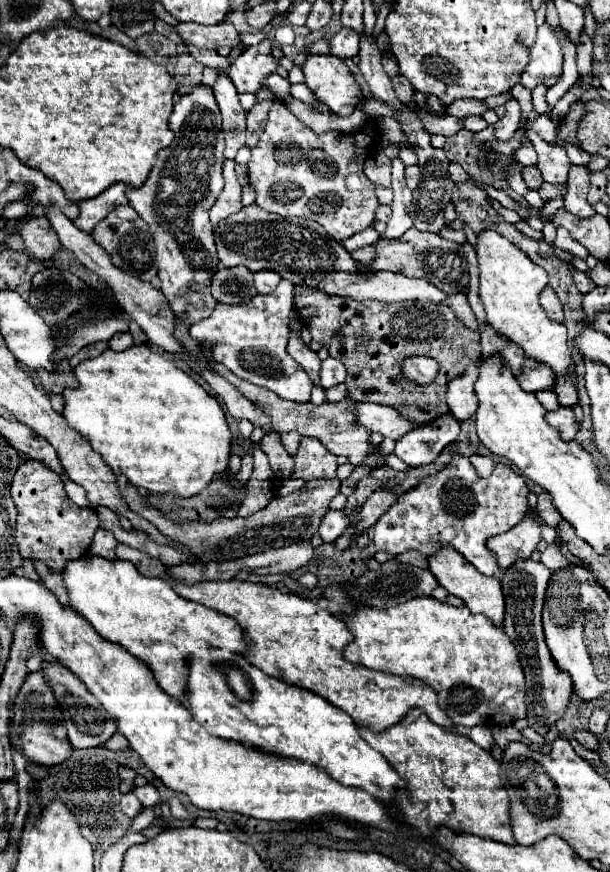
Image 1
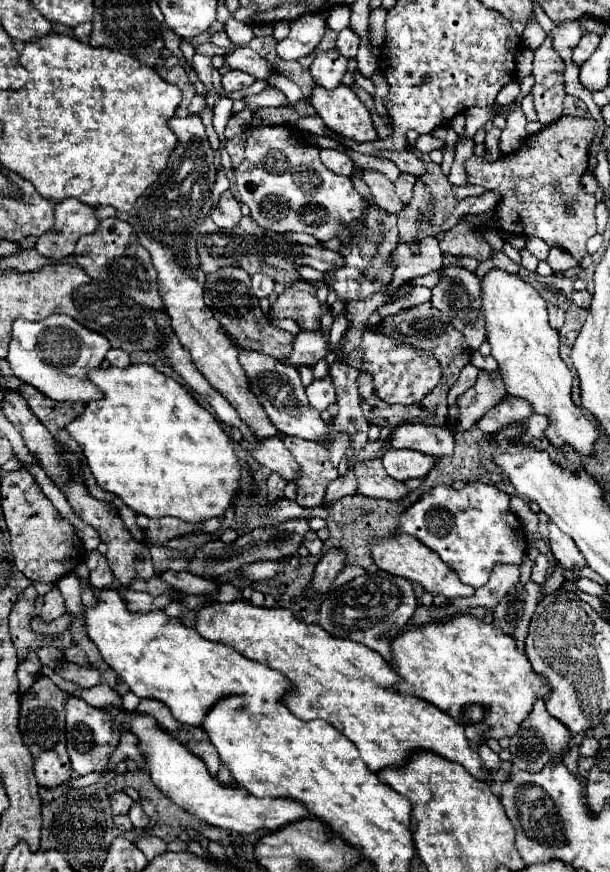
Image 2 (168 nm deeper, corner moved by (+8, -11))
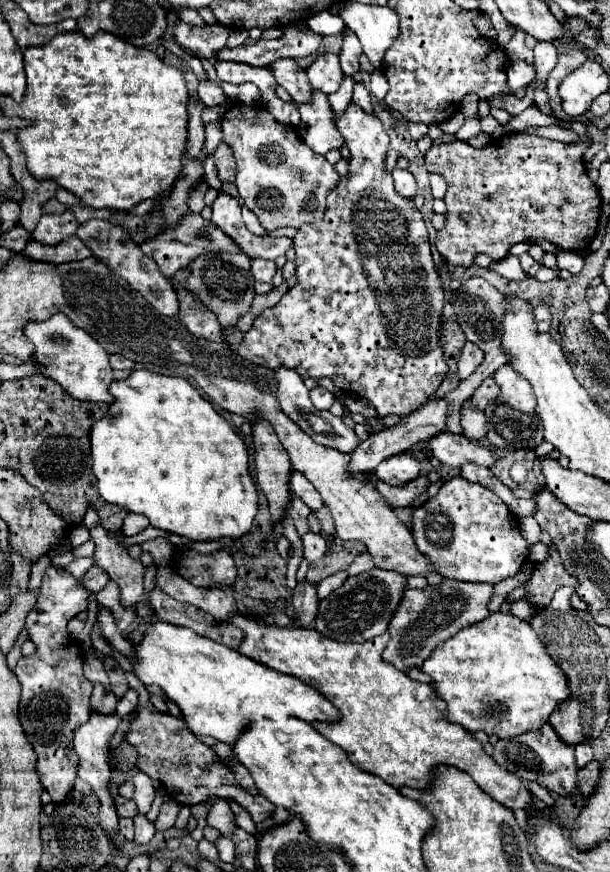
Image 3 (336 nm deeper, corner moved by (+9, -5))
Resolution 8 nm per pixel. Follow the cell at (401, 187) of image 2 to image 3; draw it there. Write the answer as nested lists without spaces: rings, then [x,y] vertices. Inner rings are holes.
[[[393,169],[393,179],[395,179],[395,191],[401,195],[401,197],[407,197],[411,199],[417,191],[417,185],[415,185],[415,179],[409,171],[403,171],[403,169]]]

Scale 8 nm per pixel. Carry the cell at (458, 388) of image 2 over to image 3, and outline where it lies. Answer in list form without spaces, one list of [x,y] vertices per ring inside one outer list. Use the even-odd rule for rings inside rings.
[[[465,343],[459,359],[459,377],[467,379],[483,363],[483,351],[475,343]]]

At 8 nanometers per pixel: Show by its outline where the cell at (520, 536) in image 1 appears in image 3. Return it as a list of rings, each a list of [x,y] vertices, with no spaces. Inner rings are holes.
[[[443,579],[437,587],[425,587],[425,589],[407,587],[403,593],[403,601],[399,603],[399,609],[395,611],[395,617],[391,617],[391,625],[387,629],[391,639],[383,651],[383,661],[387,661],[389,665],[393,665],[399,671],[407,671],[407,669],[423,665],[423,661],[427,657],[431,657],[431,653],[437,649],[437,645],[441,645],[449,637],[453,637],[463,627],[475,625],[475,623],[483,621],[485,617],[489,617],[487,603],[491,599],[491,593],[493,593],[493,587],[487,583],[459,583],[459,581],[451,581],[451,579]]]

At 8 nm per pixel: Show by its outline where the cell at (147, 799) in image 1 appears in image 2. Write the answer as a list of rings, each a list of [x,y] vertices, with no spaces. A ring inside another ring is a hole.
[[[138,801],[132,805],[132,809],[130,809],[128,817],[130,817],[130,821],[132,821],[132,825],[134,825],[136,829],[142,829],[142,827],[146,827],[146,825],[148,825],[148,817],[144,815],[142,805],[140,805]]]

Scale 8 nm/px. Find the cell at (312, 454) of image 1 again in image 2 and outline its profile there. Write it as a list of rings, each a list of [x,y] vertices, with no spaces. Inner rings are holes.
[[[284,437],[284,445],[288,451],[292,451],[296,463],[300,463],[300,479],[296,479],[298,505],[318,507],[322,503],[326,485],[338,477],[336,467],[330,463],[328,449],[300,437]]]

